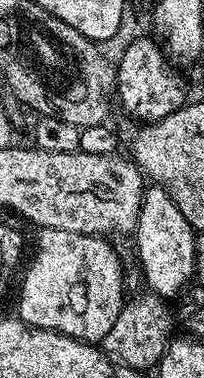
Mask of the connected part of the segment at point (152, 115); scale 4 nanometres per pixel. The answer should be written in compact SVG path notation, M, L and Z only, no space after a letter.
M146 39L132 42L117 62L116 95L125 111L140 123L161 121L185 104L184 81L179 73L166 61L163 48L156 43L150 45Z

